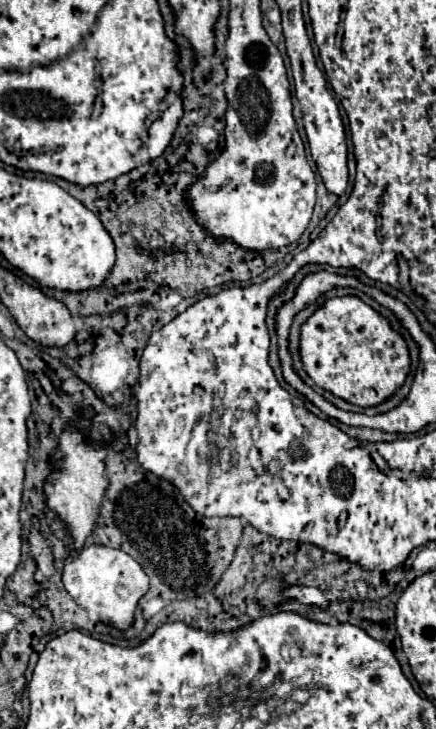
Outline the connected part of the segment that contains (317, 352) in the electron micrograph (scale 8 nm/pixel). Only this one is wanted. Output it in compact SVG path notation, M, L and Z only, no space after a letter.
M344 295L344 297L330 297L324 301L322 307L318 307L300 327L300 359L302 367L308 373L308 377L320 387L336 397L358 405L358 407L376 407L390 399L396 389L400 389L406 383L406 377L410 373L410 351L406 345L406 339L392 329L390 321L370 305L366 305L356 295Z

